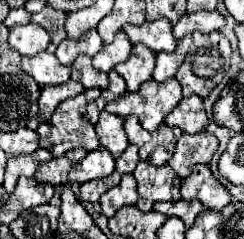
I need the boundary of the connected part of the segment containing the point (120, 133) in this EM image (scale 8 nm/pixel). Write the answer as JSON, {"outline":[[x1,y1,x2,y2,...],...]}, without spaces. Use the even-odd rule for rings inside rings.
{"outline":[[103,110,95,130,97,130,101,146,105,146,115,158,119,158,121,152,129,146,129,140,127,140,125,130,123,130,123,118,121,116,115,116,115,114,109,114]]}

